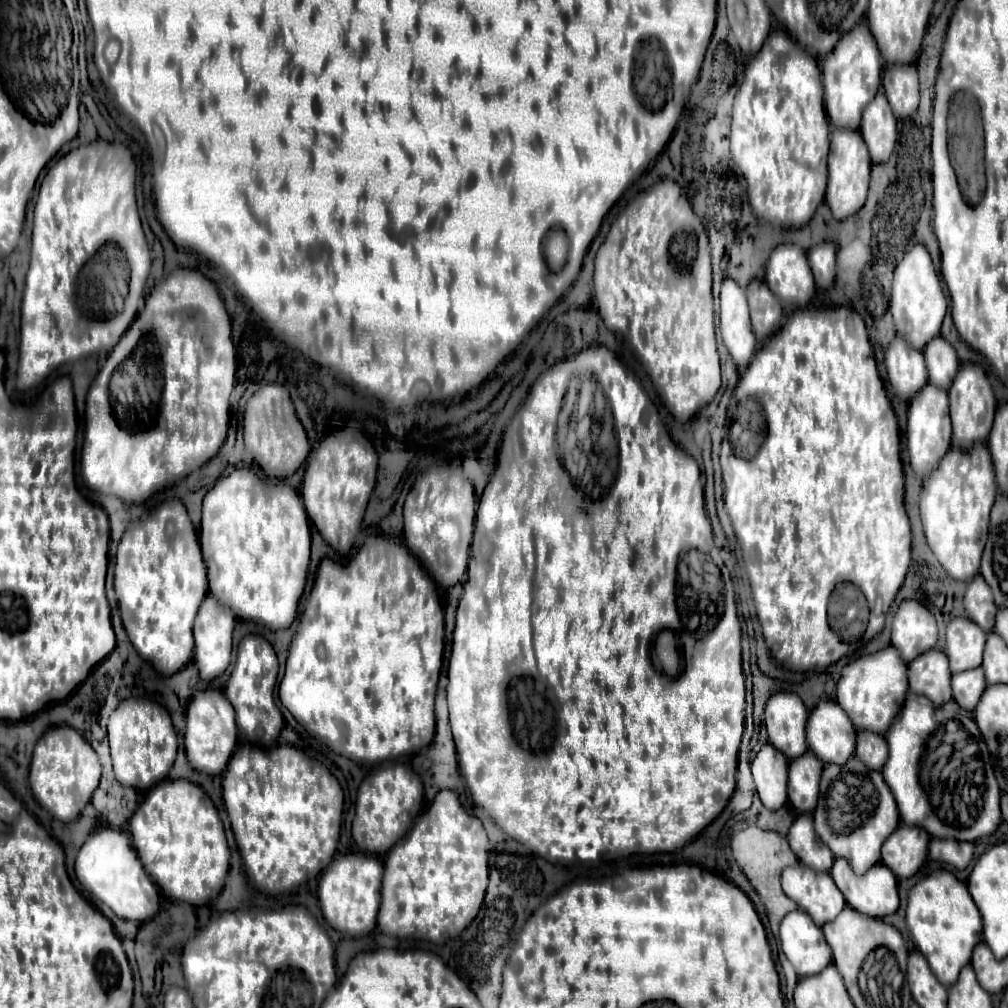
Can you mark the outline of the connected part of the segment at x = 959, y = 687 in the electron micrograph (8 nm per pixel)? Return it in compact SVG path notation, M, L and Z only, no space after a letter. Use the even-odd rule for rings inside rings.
M982 667L964 671L964 673L956 673L952 677L954 701L968 713L976 709L976 701L980 701L980 693L984 693L984 689L986 689L986 681L984 681Z

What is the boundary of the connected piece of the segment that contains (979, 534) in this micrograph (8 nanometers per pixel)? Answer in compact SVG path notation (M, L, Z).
M976 445L972 453L960 453L960 449L956 447L950 449L944 455L944 461L940 461L940 469L936 469L936 473L932 473L928 481L924 481L924 489L920 495L920 517L924 525L924 535L930 551L936 555L946 573L956 581L968 583L980 571L980 557L988 537L988 521L994 499L996 499L996 481L992 481L992 461L988 461L986 445Z

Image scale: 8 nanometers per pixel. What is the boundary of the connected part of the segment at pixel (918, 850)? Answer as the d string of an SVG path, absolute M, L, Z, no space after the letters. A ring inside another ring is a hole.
M900 825L882 845L882 865L892 869L898 879L918 873L928 853L930 835L920 827Z

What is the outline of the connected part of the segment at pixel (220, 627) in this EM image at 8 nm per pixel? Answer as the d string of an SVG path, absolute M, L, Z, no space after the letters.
M206 595L194 623L194 665L198 665L200 677L204 681L220 677L230 665L232 631L232 611L216 605L216 599L212 595Z

